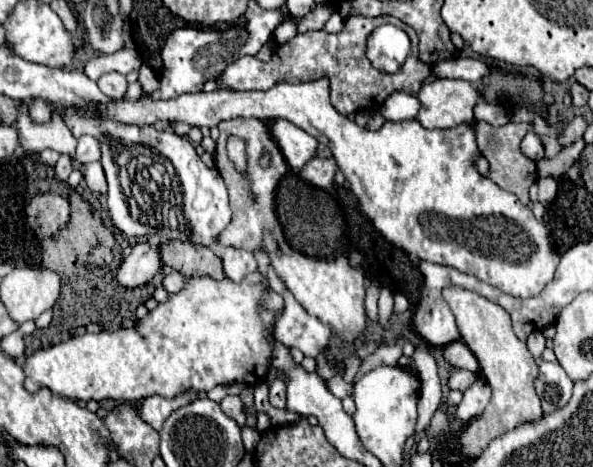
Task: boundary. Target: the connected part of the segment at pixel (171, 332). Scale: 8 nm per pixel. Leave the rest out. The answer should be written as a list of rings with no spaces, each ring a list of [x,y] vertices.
[[[259,271],[245,275],[241,283],[235,283],[227,277],[221,281],[205,275],[185,277],[185,287],[179,293],[169,293],[165,303],[159,303],[143,319],[137,319],[133,327],[85,333],[81,337],[73,337],[65,343],[33,353],[25,363],[25,387],[35,393],[41,385],[45,385],[55,395],[69,397],[73,401],[139,401],[151,395],[171,399],[187,389],[199,393],[231,383],[245,383],[253,387],[267,379],[275,349],[275,337],[271,333],[275,313],[269,309],[259,311],[265,291],[267,283]]]

